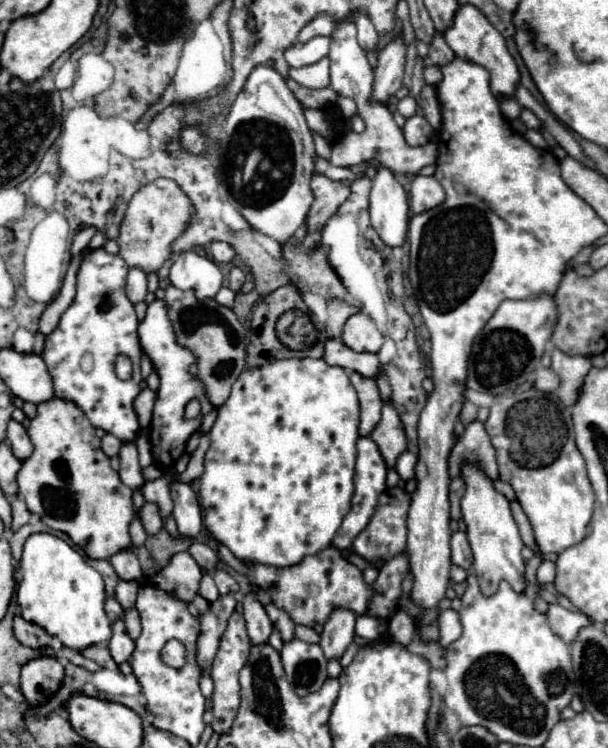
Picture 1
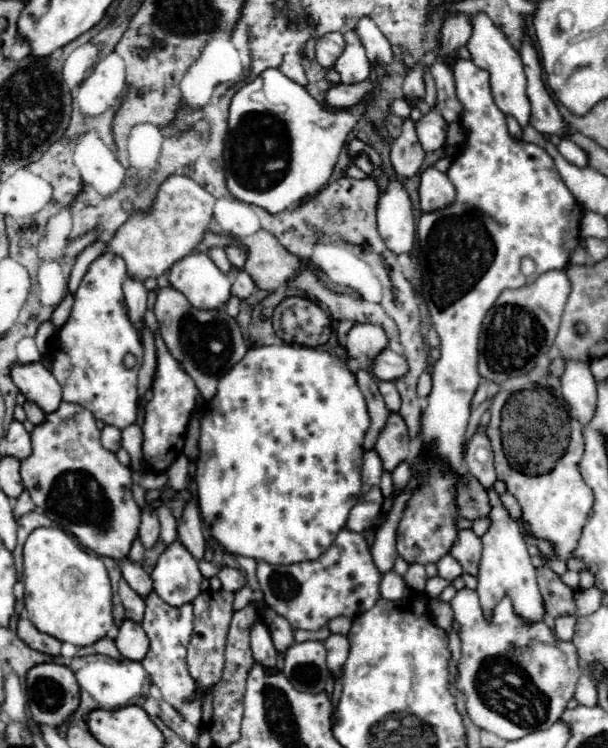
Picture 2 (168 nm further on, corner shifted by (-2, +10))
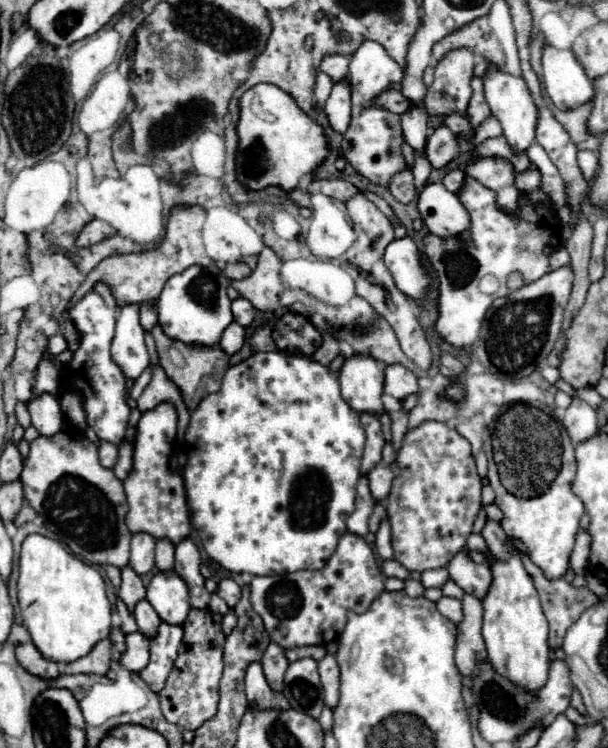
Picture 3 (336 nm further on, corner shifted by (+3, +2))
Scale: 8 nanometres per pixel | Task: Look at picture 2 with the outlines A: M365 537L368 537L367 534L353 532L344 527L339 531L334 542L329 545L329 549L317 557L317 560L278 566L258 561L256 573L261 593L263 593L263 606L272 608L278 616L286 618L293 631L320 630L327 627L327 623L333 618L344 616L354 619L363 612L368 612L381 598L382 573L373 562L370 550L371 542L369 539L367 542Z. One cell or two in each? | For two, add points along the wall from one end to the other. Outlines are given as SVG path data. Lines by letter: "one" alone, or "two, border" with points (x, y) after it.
A: one

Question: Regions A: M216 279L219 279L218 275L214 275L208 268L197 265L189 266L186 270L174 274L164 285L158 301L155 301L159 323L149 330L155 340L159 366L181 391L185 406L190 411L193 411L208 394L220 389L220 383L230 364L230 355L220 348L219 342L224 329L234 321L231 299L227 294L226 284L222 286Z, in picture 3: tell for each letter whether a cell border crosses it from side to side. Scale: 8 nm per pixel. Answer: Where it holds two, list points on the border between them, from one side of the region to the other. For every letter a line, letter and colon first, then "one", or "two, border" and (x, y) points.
A: two, border (159, 323), (161, 328), (173, 339), (180, 339), (188, 344), (195, 342), (218, 345)

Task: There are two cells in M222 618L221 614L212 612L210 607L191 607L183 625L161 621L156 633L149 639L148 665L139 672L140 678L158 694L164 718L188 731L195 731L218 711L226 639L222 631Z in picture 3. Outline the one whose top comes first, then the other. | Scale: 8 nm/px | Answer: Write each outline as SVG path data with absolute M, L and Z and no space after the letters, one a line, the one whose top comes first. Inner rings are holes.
M191 607L183 623L184 638L178 649L178 657L166 679L164 688L158 693L161 711L168 722L182 726L188 731L195 731L200 725L215 716L219 703L219 682L223 676L223 647L226 635L222 631L222 616L212 612L210 607L197 609Z
M161 621L156 633L149 639L150 659L139 676L156 694L164 688L166 679L172 672L183 638L183 625Z

